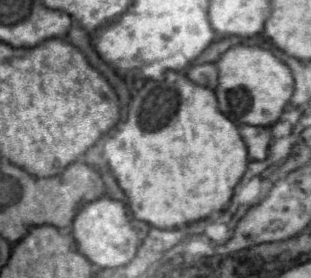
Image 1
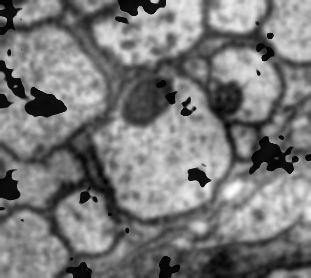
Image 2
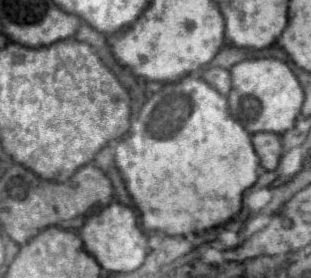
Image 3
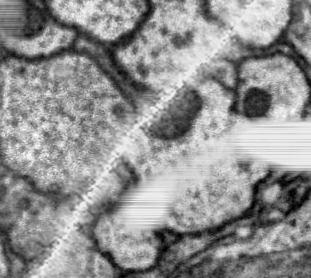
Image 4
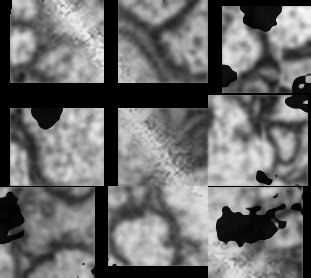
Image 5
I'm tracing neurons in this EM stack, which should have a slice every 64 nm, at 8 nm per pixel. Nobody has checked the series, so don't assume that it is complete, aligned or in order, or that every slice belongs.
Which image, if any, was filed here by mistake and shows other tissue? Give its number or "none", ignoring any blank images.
none

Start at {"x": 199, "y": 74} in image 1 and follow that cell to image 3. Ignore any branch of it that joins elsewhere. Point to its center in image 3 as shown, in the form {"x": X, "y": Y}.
{"x": 220, "y": 78}

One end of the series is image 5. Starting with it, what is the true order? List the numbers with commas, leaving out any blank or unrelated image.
5, 4, 3, 2, 1

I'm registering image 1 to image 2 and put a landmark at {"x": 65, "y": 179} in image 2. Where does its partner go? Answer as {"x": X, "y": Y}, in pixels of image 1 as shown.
{"x": 83, "y": 195}

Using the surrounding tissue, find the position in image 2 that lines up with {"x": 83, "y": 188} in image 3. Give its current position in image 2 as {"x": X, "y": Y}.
{"x": 57, "y": 172}

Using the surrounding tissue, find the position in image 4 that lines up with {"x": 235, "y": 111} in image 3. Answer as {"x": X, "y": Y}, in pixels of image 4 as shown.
{"x": 243, "y": 105}

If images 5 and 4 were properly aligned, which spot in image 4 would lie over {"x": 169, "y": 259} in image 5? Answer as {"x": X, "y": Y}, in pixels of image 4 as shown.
{"x": 155, "y": 253}

